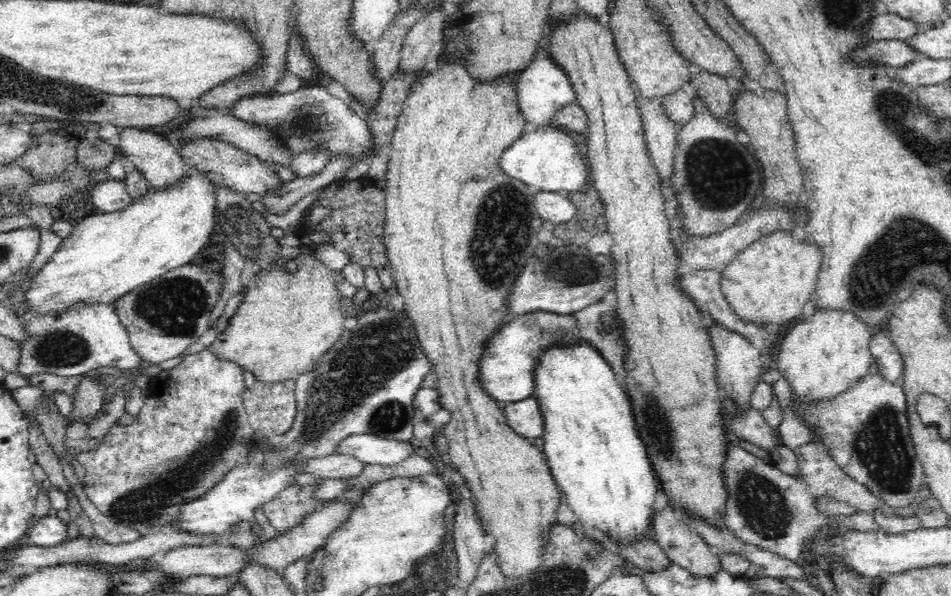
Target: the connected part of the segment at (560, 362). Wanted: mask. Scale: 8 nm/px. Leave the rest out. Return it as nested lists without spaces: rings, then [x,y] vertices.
[[[580,339],[572,344],[544,347],[535,358],[531,374],[531,396],[536,399],[543,420],[543,453],[578,520],[584,526],[608,535],[618,533],[622,537],[633,537],[648,531],[658,491],[655,470],[646,441],[636,427],[630,393],[626,391],[626,384],[615,366],[602,355],[601,349]]]

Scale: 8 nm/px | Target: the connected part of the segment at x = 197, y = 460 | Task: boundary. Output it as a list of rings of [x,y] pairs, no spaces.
[[[203,347],[200,352],[185,356],[174,368],[164,370],[150,379],[146,389],[147,399],[142,404],[138,420],[130,425],[114,425],[108,434],[100,441],[100,444],[91,451],[75,454],[76,460],[84,466],[85,478],[83,489],[90,502],[104,515],[122,524],[132,525],[138,530],[146,530],[148,527],[156,527],[163,531],[167,522],[178,512],[182,501],[194,498],[200,493],[206,492],[212,485],[216,484],[226,474],[225,470],[238,458],[247,454],[244,447],[239,444],[240,439],[247,439],[252,432],[246,405],[244,405],[244,391],[246,390],[246,378],[244,378],[244,367],[242,363],[232,357],[220,355],[212,347]]]

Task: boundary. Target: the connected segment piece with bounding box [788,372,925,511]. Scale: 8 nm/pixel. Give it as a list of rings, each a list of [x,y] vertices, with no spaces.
[[[879,372],[866,374],[852,379],[846,388],[827,397],[808,399],[792,393],[788,408],[798,422],[813,432],[814,439],[821,441],[830,456],[846,473],[850,473],[850,476],[866,484],[866,487],[870,487],[876,493],[884,507],[890,507],[892,511],[910,509],[911,502],[916,498],[925,479],[922,463],[918,460],[918,453],[914,448],[915,444],[910,432],[908,397],[904,388],[892,384],[892,381],[888,381]]]

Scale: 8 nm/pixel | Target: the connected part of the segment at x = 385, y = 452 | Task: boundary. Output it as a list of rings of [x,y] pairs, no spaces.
[[[355,434],[336,443],[334,454],[350,456],[363,464],[388,464],[416,451],[415,442],[388,440],[373,434]]]

